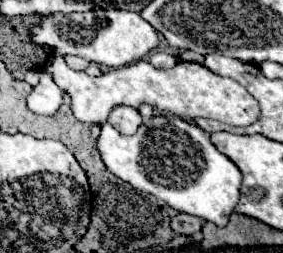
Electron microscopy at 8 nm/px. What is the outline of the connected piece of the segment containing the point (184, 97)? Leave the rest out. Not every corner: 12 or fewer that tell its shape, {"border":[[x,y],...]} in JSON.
{"border":[[63,57],[43,69],[83,123],[149,103],[181,119],[251,125],[243,85],[199,63],[137,61],[99,77]]}

